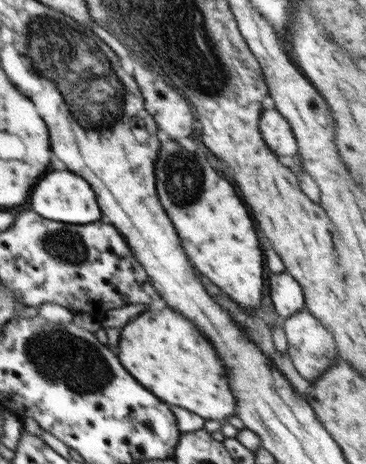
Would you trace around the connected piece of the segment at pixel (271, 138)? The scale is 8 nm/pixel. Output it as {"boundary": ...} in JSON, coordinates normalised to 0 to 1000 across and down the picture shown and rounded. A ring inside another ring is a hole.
{"boundary":[[[751,233],[721,235],[710,250],[708,280],[727,313],[762,338],[814,336],[814,310],[784,256]]]}

